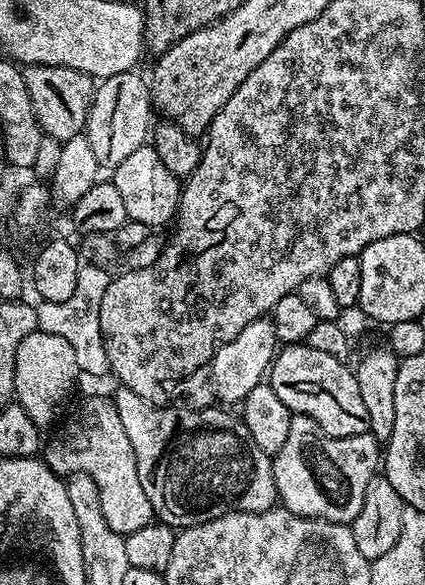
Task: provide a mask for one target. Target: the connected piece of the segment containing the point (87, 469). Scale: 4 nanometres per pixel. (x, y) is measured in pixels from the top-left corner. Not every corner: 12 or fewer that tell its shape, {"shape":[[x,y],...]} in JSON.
{"shape":[[93,395],[44,444],[62,477],[91,477],[123,536],[155,516],[112,398]]}

